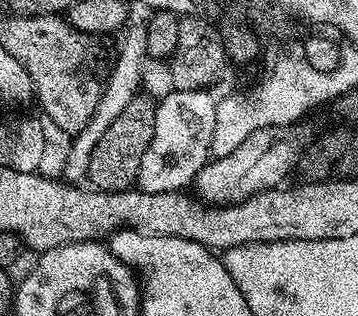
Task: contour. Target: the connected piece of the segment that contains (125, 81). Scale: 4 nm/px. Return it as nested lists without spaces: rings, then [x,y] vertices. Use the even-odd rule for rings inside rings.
[[[138,27],[138,29],[131,30],[121,45],[121,54],[118,55],[117,62],[113,65],[113,74],[104,82],[95,115],[91,117],[87,127],[72,134],[73,146],[65,153],[65,166],[61,169],[62,174],[60,173],[66,182],[81,183],[88,178],[91,151],[95,151],[95,143],[99,143],[99,139],[103,139],[107,127],[111,127],[111,123],[115,123],[115,119],[119,119],[119,115],[123,115],[123,107],[127,107],[127,103],[131,103],[131,99],[138,96],[140,89],[137,88],[141,85],[141,76],[145,73],[145,61],[147,62],[148,57],[147,35],[144,28]]]

